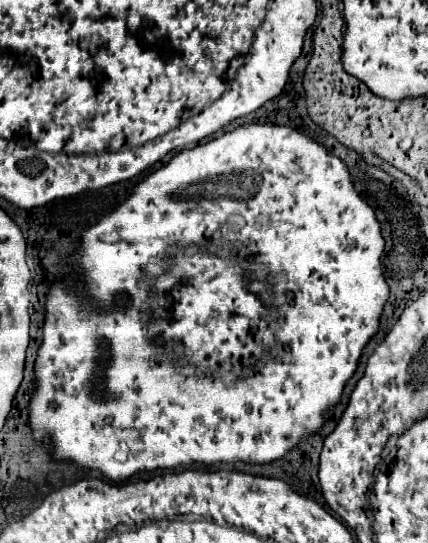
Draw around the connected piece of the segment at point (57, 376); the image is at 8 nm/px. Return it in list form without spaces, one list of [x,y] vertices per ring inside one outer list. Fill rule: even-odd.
[[[272,124],[240,126],[234,132],[226,132],[224,136],[220,136],[216,140],[210,140],[208,144],[202,144],[202,146],[196,146],[192,150],[180,152],[164,168],[156,170],[144,182],[140,182],[134,188],[134,192],[122,204],[116,206],[116,210],[112,210],[108,216],[104,216],[100,222],[96,222],[94,226],[90,226],[82,234],[82,246],[76,252],[76,260],[84,268],[84,280],[88,284],[90,298],[94,300],[94,304],[88,304],[88,302],[80,300],[78,296],[64,292],[62,286],[54,286],[52,292],[48,294],[44,338],[42,338],[40,352],[38,352],[38,358],[36,358],[38,384],[36,384],[36,392],[32,394],[32,400],[30,400],[30,424],[32,424],[32,430],[34,430],[34,438],[38,442],[48,442],[50,440],[56,460],[72,460],[78,466],[100,470],[102,474],[106,474],[108,478],[112,478],[116,482],[126,480],[134,472],[186,468],[191,466],[192,462],[214,464],[214,462],[244,460],[244,462],[264,464],[264,462],[272,462],[272,460],[282,458],[304,436],[316,432],[322,426],[322,422],[324,422],[322,414],[340,400],[342,388],[344,388],[346,380],[354,374],[354,370],[358,366],[358,358],[360,358],[366,342],[378,330],[378,320],[380,320],[382,308],[388,300],[388,284],[384,282],[384,274],[382,274],[382,266],[380,266],[382,250],[384,250],[384,238],[380,234],[380,224],[374,216],[374,210],[354,190],[348,168],[344,166],[344,162],[336,156],[330,156],[324,146],[316,144],[314,140],[306,138],[304,134],[300,134],[300,132],[296,132],[288,126],[272,126]],[[196,182],[206,182],[206,198],[186,198],[186,192],[190,188],[194,188]],[[226,244],[228,246],[234,246],[234,244],[246,246],[246,250],[250,252],[248,260],[258,262],[266,268],[266,284],[270,288],[272,304],[280,304],[280,308],[296,308],[296,312],[292,314],[292,328],[296,328],[296,332],[294,332],[294,336],[290,336],[290,340],[284,340],[284,348],[280,348],[278,342],[276,342],[276,332],[280,328],[278,310],[264,304],[266,302],[264,298],[268,298],[268,292],[264,292],[264,282],[248,280],[246,270],[242,270],[236,262],[226,260],[226,258],[218,258],[218,256],[214,256],[206,250],[206,248],[210,248],[218,254],[224,254]],[[180,248],[182,250],[192,248],[192,250],[180,254],[178,264],[172,266],[170,272],[158,276],[156,282],[154,282],[156,306],[152,310],[152,316],[154,318],[168,318],[168,320],[158,320],[152,326],[152,336],[162,338],[166,342],[174,340],[174,344],[172,344],[174,356],[182,364],[184,362],[196,364],[196,368],[224,368],[224,374],[228,374],[228,372],[234,372],[232,366],[236,366],[236,372],[238,372],[238,364],[246,362],[250,368],[242,368],[240,370],[242,374],[234,376],[230,382],[226,382],[220,374],[200,374],[200,372],[186,374],[186,372],[182,372],[182,368],[178,364],[174,364],[174,360],[170,360],[168,352],[160,344],[156,344],[156,340],[148,332],[148,322],[146,322],[146,316],[142,314],[144,312],[142,310],[148,310],[153,306],[154,299],[151,286],[154,275],[142,277],[140,272],[150,263],[157,265],[161,270],[160,272],[164,272],[169,267],[170,260],[174,260],[174,252],[178,252]],[[122,292],[126,292],[130,296],[130,304],[126,304],[126,306],[122,304],[120,298],[116,298]],[[102,354],[110,354],[110,362],[108,362],[110,366],[106,366],[104,370],[98,368],[98,358]],[[96,376],[100,376],[102,384],[104,384],[104,396],[102,398],[92,398],[92,382],[96,380]],[[116,430],[134,430],[134,432],[138,432],[138,438],[140,438],[144,450],[140,454],[134,454],[128,448],[128,444],[122,442],[116,436]]]

